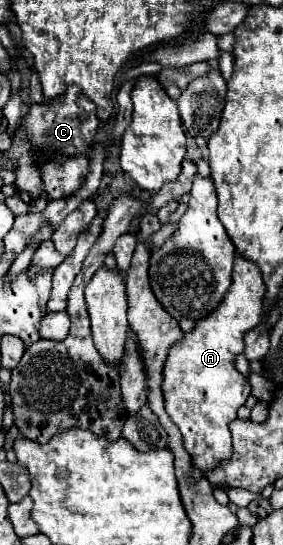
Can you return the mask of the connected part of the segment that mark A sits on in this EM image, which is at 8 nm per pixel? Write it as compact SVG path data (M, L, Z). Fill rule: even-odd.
M235 258L233 284L227 296L213 314L197 322L193 332L187 332L181 342L171 346L163 368L161 390L165 410L183 436L183 446L191 456L191 468L203 474L231 458L229 422L237 418L237 408L251 394L249 380L235 370L233 360L243 352L245 332L255 328L263 318L263 294L265 284L259 268L245 258Z

